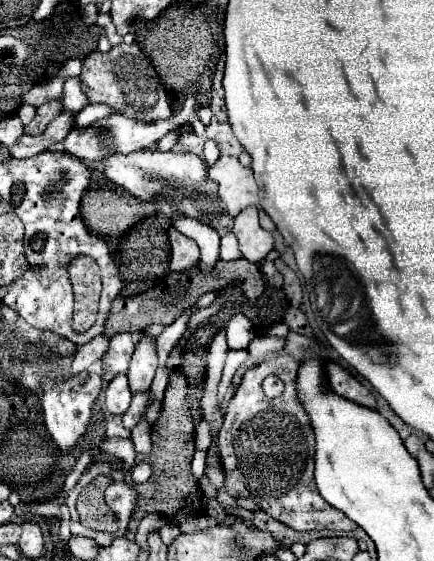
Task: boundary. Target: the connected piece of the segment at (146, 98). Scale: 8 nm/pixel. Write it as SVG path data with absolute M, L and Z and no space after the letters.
M119 44L113 46L109 52L91 52L83 60L83 68L79 74L81 90L85 92L89 104L105 104L113 108L117 114L127 118L137 118L145 122L153 120L167 120L171 116L171 106L163 84L155 68L151 66L149 58L141 52L137 44Z

